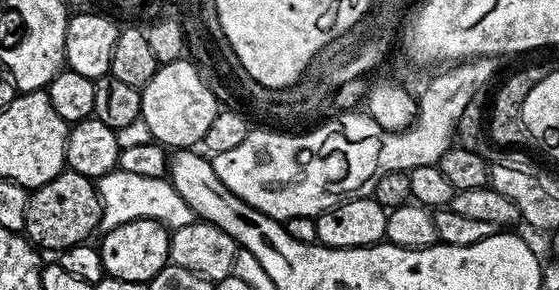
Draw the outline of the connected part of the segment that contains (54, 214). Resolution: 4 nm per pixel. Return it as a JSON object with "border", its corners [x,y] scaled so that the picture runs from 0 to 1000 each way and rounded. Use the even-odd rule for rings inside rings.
{"border":[[[118,579],[86,634],[59,645],[47,721],[45,817],[77,866],[109,869],[123,848],[143,848],[170,790],[182,776],[182,693],[170,617],[143,607],[143,593]]]}

